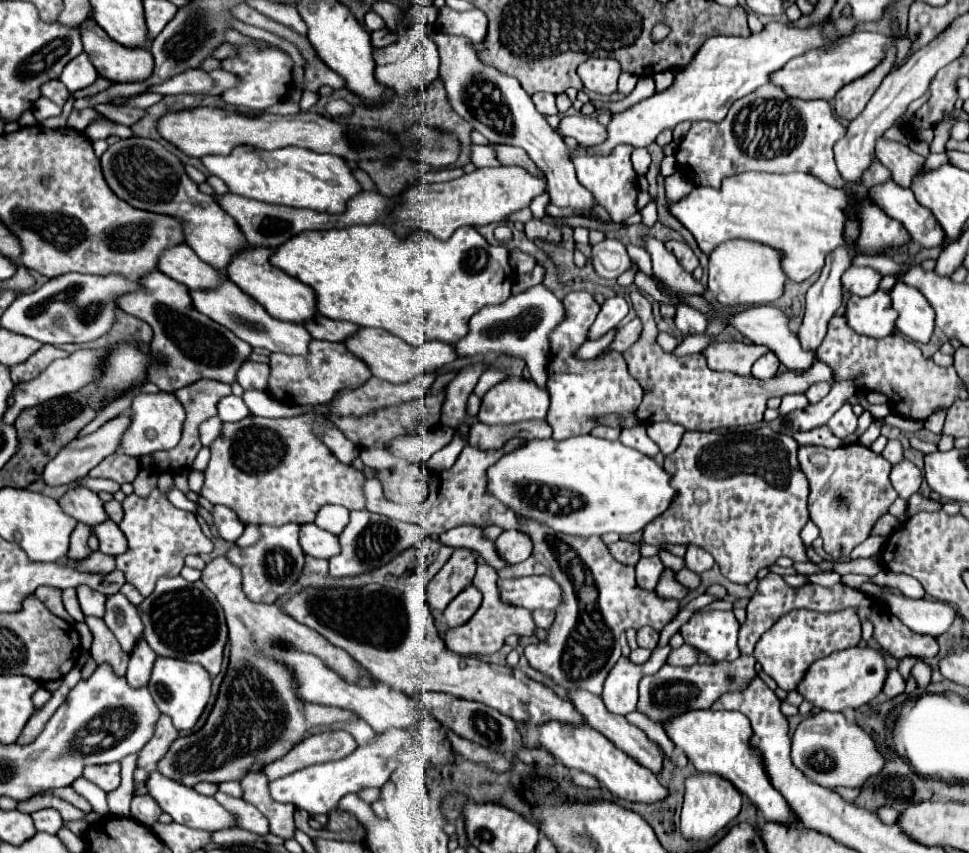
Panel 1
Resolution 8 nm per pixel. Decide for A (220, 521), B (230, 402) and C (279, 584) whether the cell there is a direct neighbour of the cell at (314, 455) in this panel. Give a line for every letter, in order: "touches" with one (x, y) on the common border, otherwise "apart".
A: touches (232, 511)
B: touches (238, 420)
C: touches (279, 525)

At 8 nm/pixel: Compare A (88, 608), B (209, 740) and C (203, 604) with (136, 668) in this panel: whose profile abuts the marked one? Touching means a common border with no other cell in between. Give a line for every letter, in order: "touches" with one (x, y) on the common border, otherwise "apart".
A: apart
B: apart
C: touches (150, 647)

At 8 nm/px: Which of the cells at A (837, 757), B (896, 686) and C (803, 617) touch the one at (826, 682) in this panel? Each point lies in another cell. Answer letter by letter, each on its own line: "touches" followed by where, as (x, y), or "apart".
A: touches (833, 711)
B: touches (884, 682)
C: touches (823, 657)

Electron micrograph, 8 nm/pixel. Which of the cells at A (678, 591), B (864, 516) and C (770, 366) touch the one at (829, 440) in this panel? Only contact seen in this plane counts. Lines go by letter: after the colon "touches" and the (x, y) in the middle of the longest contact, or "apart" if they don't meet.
A: apart
B: touches (821, 445)
C: apart

